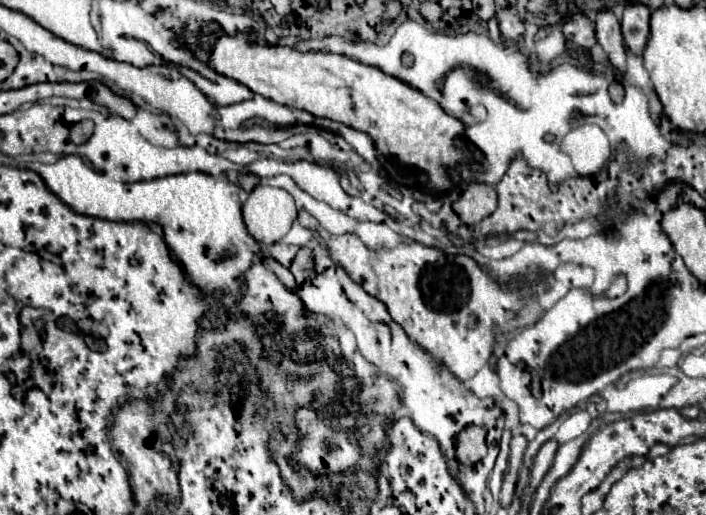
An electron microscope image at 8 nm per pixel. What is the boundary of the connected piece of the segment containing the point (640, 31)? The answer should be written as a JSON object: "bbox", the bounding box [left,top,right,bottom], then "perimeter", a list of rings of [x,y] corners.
{"bbox":[622,4,650,56],"perimeter":[[[628,4],[624,8],[624,18],[622,18],[622,36],[624,36],[624,44],[626,48],[640,56],[646,42],[648,42],[648,22],[650,22],[650,10],[644,4]]]}

